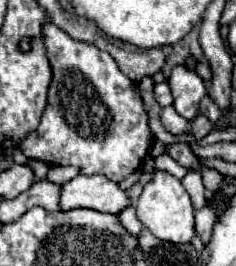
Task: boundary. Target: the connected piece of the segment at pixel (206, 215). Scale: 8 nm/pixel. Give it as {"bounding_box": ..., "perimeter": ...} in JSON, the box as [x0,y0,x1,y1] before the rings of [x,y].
{"bounding_box":[196,207,214,245],"perimeter":[[[204,207],[204,209],[196,211],[196,233],[200,235],[204,245],[210,243],[212,223],[214,223],[214,209],[212,207]]]}

